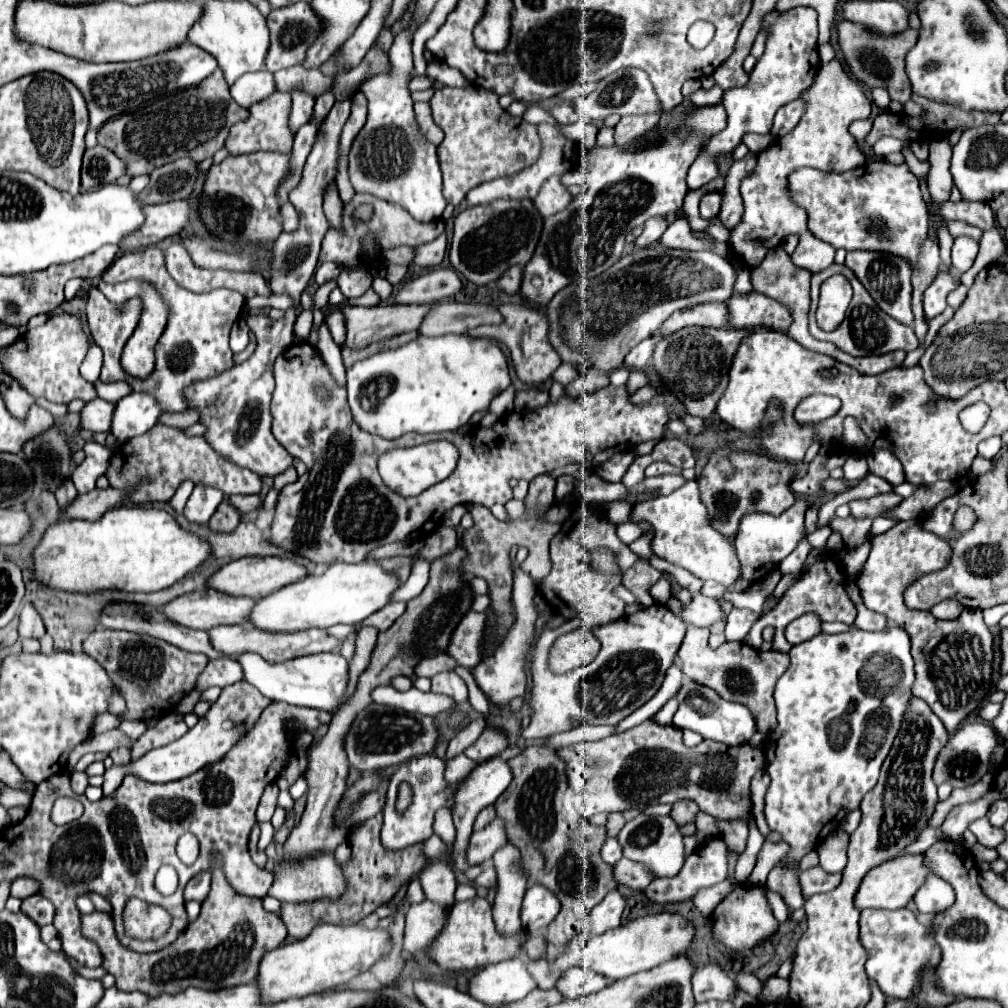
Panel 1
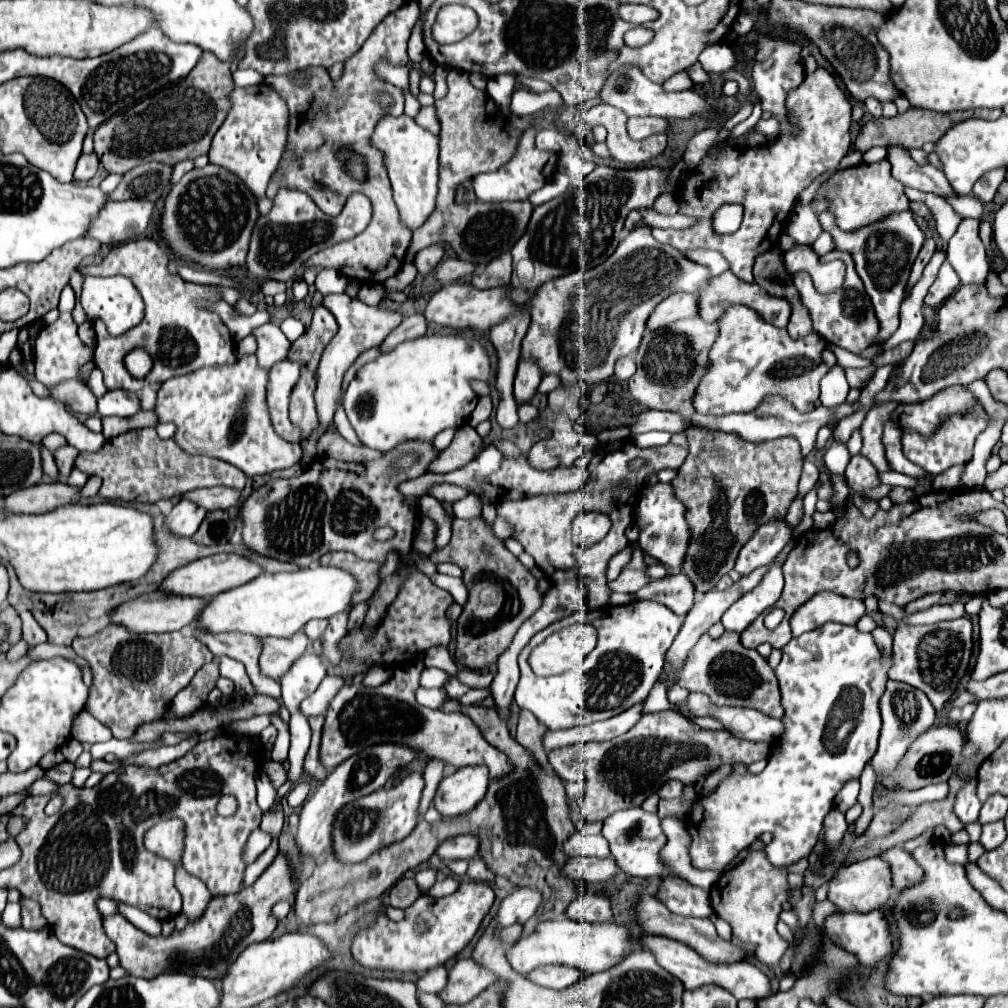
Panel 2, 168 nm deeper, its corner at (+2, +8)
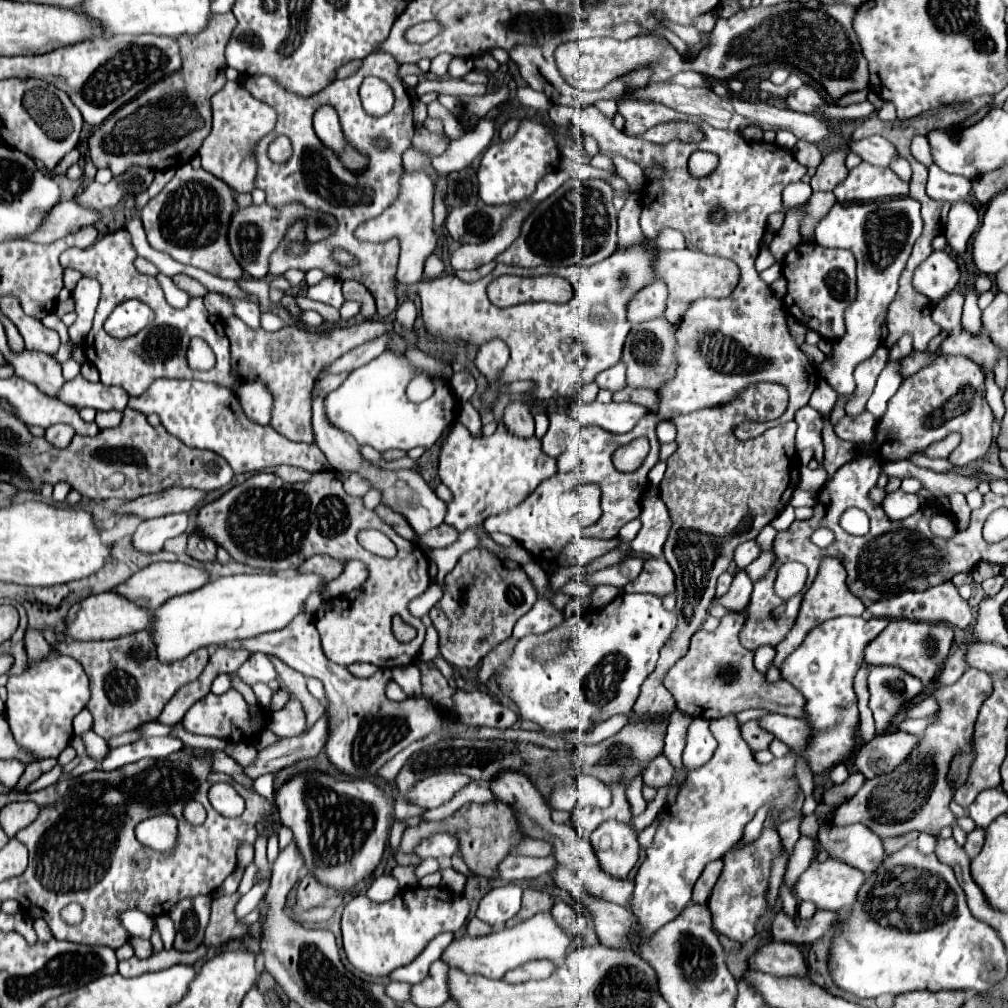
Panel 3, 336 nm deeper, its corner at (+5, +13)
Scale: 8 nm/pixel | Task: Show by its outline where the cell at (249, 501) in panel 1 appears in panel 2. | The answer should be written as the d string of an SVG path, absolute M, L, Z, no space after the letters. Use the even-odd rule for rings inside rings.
M214 486L214 488L198 488L198 490L190 490L186 494L180 496L182 500L190 500L192 504L202 506L204 510L212 512L212 510L226 510L230 506L234 506L240 498L240 492L234 488L222 488L222 486Z

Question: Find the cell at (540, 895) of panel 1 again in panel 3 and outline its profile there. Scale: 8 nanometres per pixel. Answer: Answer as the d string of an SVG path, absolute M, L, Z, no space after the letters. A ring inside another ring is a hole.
M503 885L491 889L479 903L477 917L489 923L493 929L501 929L507 919L511 919L521 907L521 887L519 885Z

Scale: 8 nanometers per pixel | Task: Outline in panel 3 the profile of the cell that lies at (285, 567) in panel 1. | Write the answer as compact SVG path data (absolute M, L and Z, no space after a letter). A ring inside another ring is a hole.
M151 563L149 567L141 569L137 575L133 575L129 581L119 585L119 589L115 589L115 591L125 595L127 599L135 601L139 607L155 611L163 603L167 603L171 597L191 593L191 591L195 591L197 587L203 587L209 581L211 581L211 573L207 573L205 569L187 565L187 563Z

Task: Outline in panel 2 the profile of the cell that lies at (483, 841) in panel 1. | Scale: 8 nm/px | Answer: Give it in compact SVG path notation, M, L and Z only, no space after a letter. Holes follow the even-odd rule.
M452 836L440 842L436 848L436 854L442 860L458 860L458 858L472 858L478 854L478 842L476 840L464 840L464 836Z

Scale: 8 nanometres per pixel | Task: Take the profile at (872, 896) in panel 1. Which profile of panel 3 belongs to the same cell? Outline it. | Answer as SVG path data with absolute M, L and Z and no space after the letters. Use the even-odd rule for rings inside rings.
M827 859L825 863L819 863L819 861L813 861L809 865L809 869L797 879L795 883L795 891L797 891L797 899L805 901L813 901L819 909L829 909L829 911L839 911L839 909L847 909L851 907L857 897L859 897L859 891L865 883L867 875L863 871L859 871L857 867L851 867L849 863L841 863L837 859Z

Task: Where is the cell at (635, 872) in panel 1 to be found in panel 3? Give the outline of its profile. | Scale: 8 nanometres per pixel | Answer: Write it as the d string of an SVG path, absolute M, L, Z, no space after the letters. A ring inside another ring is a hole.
M509 855L499 865L499 875L503 881L519 881L519 879L535 879L551 873L557 867L557 859L553 855L537 859L527 855Z

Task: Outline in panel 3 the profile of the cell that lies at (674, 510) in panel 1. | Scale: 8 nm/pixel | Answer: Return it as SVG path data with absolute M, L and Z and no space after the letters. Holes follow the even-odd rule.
M659 495L645 497L641 503L641 531L631 541L631 551L649 553L653 557L663 555L663 543L667 541L667 531L671 529L671 515L667 505Z

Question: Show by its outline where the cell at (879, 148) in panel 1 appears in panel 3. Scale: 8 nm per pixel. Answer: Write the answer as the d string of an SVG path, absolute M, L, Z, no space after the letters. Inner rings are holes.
M931 165L929 171L933 175L933 179L927 179L927 195L931 199L959 203L959 201L965 201L969 197L969 191L971 191L969 179L945 173L937 165Z

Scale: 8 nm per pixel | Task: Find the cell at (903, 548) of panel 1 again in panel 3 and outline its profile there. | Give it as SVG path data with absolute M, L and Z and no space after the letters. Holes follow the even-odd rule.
M893 621L877 639L873 639L865 649L865 661L869 665L891 665L915 675L923 687L935 683L937 673L941 671L953 645L953 629L945 623L911 623L911 621Z

